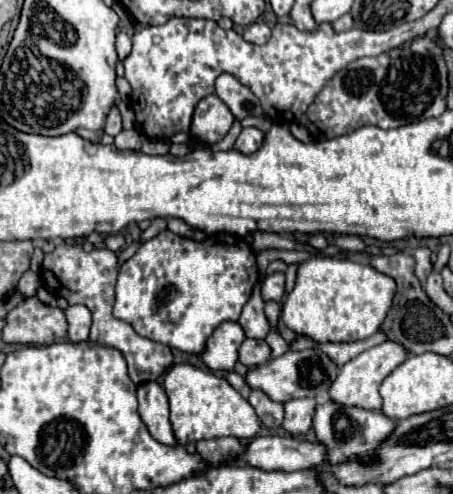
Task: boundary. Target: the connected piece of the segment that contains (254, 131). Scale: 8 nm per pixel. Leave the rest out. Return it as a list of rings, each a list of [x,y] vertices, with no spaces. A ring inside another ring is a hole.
[[[243,128],[235,142],[235,148],[245,154],[257,152],[257,148],[261,148],[263,144],[263,138],[265,138],[265,132],[261,132],[259,128]]]

